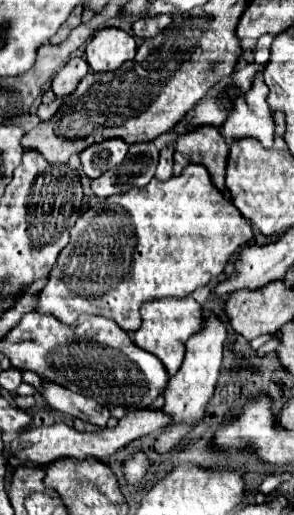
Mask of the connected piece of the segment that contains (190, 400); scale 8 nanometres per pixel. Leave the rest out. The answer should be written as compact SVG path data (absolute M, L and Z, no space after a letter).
M209 310L203 326L199 332L195 332L187 342L185 342L185 360L175 376L171 376L169 386L165 390L165 406L163 412L173 416L171 426L161 432L155 440L155 450L157 452L169 452L189 430L195 422L199 422L205 414L205 408L209 404L209 398L213 396L221 362L223 362L223 344L227 340L227 326Z

